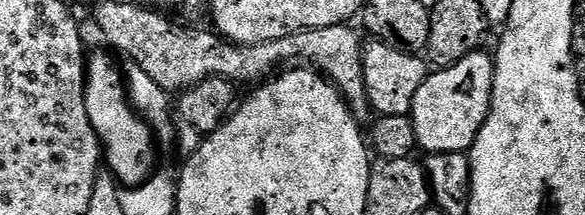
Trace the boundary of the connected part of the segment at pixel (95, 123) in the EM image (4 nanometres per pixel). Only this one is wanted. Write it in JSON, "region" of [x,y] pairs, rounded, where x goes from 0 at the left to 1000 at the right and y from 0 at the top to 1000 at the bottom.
{"region":[[[178,251],[156,256],[147,302],[150,567],[157,567],[157,605],[164,605],[168,628],[168,665],[173,670],[178,712],[179,777],[203,860],[215,874],[234,874],[251,851],[265,795],[265,637],[255,581],[243,558],[222,484],[210,321],[202,298],[195,302],[193,256],[188,256],[190,265],[174,256]]]}

